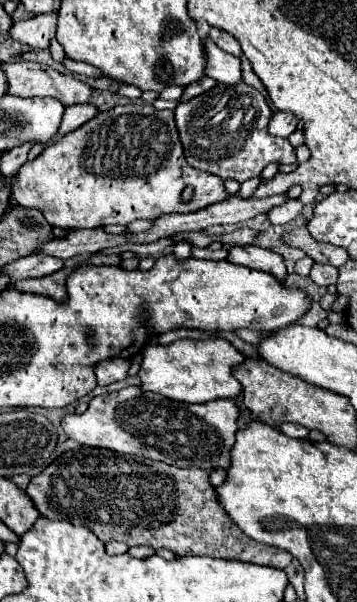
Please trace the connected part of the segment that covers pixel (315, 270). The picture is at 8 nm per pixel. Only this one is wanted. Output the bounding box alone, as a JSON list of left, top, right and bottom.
[311,263,337,285]

